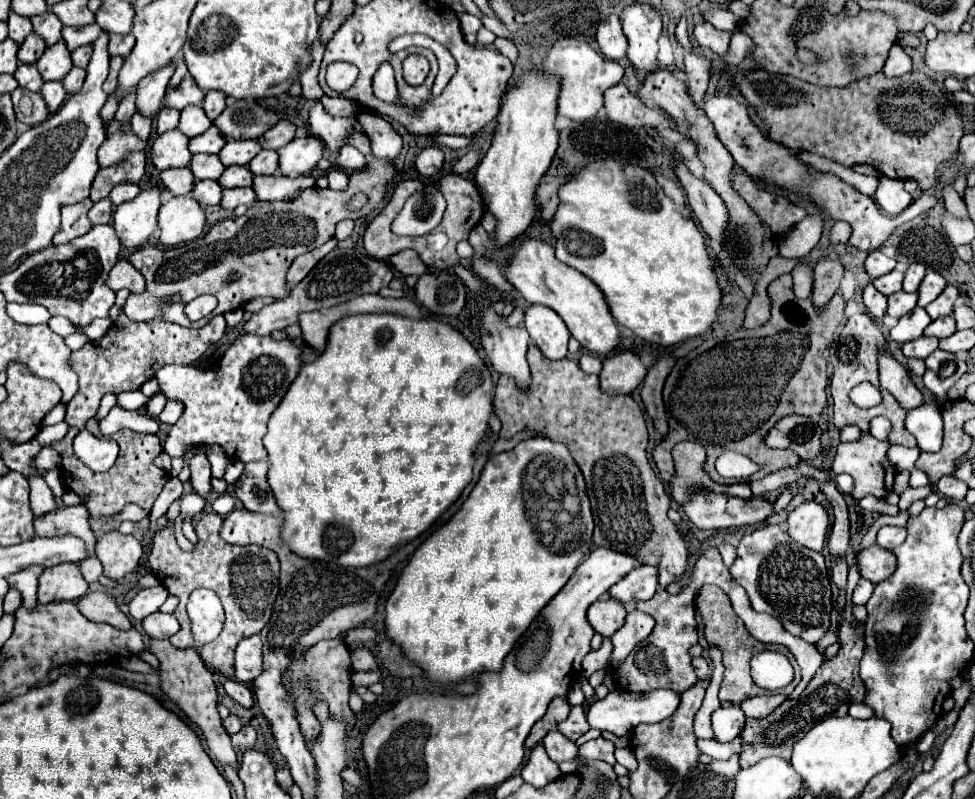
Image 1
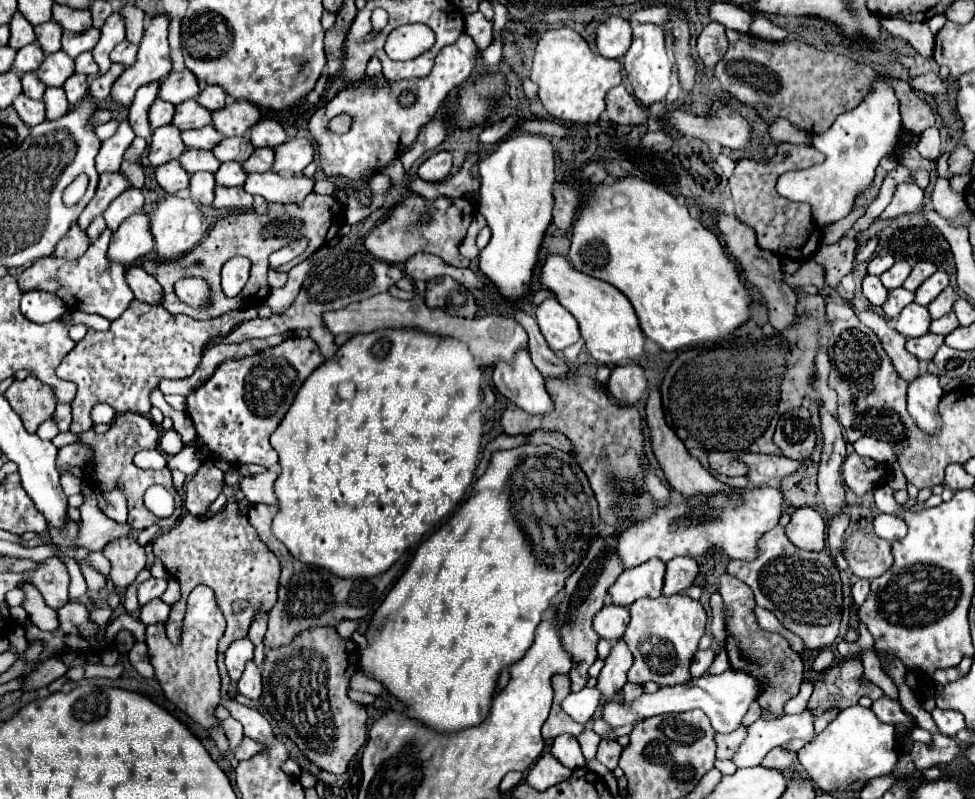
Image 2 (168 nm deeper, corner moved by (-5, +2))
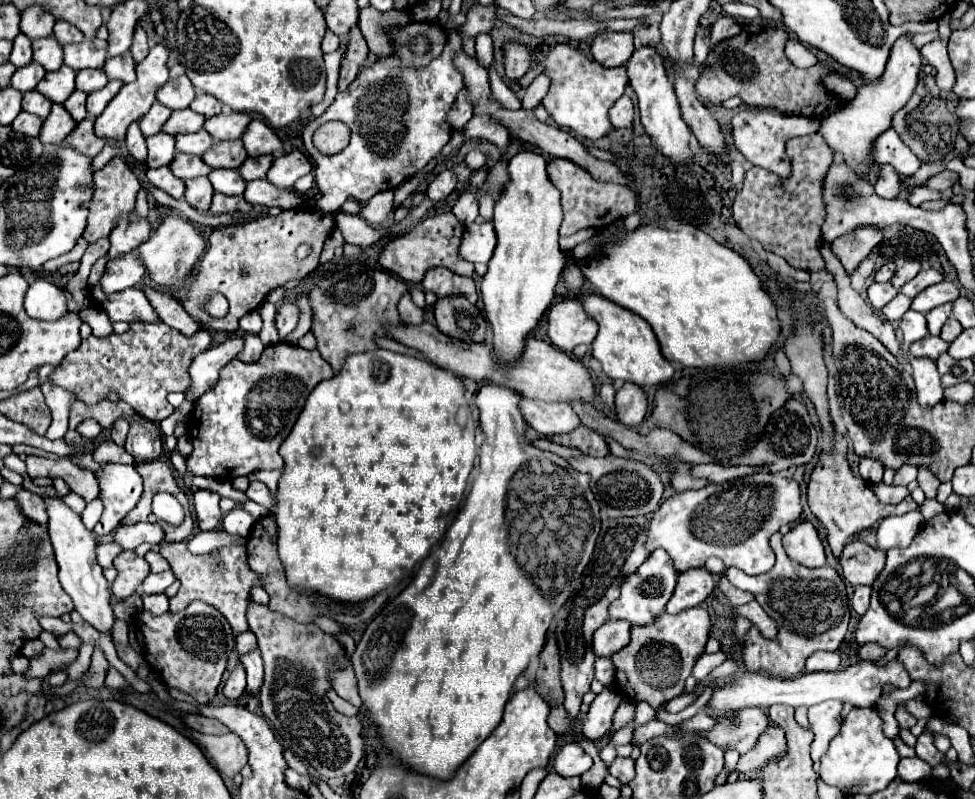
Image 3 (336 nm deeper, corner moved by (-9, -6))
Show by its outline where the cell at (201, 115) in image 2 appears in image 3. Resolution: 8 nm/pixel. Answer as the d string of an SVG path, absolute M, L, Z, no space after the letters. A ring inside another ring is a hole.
M180 109L180 111L172 111L170 119L166 121L166 125L162 127L162 131L170 133L170 135L180 135L180 133L196 133L204 127L206 117L200 113L194 113L192 109Z

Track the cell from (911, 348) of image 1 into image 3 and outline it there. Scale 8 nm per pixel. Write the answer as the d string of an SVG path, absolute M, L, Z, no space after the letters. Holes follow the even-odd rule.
M926 335L926 339L920 339L918 343L910 345L910 355L928 357L932 361L936 361L938 355L944 351L948 351L948 343L942 341L940 337L932 337L932 335Z

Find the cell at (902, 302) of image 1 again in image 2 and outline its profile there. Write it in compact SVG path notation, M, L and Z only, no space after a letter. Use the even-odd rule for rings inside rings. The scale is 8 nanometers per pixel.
M898 287L898 289L894 289L894 291L888 293L888 299L886 299L886 303L882 305L882 309L884 309L886 317L894 319L894 317L898 317L900 311L902 311L908 303L912 303L912 301L914 301L914 293L912 293L912 291L906 291L904 287Z

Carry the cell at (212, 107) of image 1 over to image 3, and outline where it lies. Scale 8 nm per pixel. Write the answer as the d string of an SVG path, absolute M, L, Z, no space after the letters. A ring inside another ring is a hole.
M200 93L200 95L192 101L190 109L196 111L196 113L200 113L200 115L204 115L204 117L214 117L214 115L218 115L218 113L222 111L222 105L220 105L220 101L218 101L214 95Z

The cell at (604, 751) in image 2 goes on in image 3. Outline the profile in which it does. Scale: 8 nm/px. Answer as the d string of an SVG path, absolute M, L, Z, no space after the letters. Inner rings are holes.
M616 757L610 763L608 773L614 775L616 779L620 779L622 783L628 783L634 777L634 761L630 757Z

